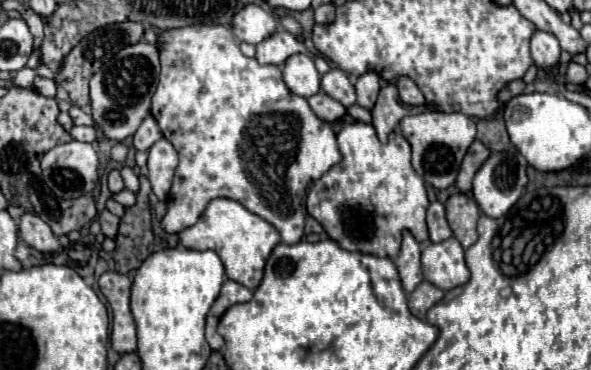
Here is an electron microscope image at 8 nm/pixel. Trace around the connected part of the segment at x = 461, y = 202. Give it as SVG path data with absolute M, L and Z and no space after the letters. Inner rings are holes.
M454 194L446 202L446 218L454 232L454 238L466 250L478 238L476 222L480 218L480 208L470 194Z

